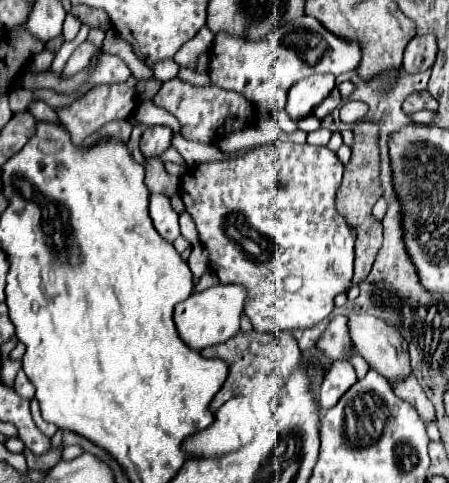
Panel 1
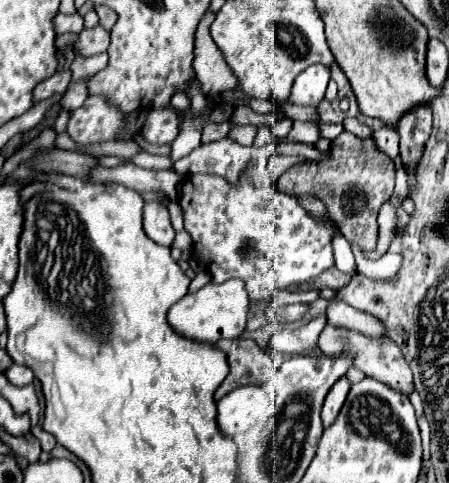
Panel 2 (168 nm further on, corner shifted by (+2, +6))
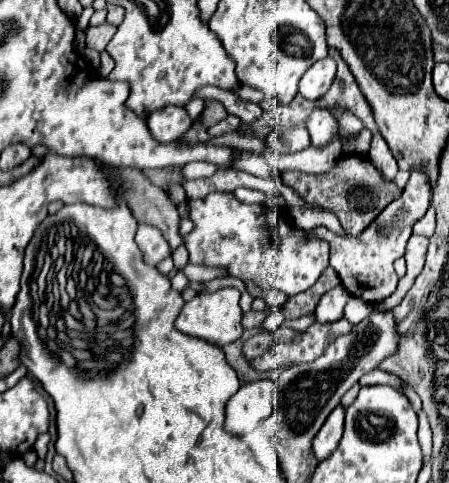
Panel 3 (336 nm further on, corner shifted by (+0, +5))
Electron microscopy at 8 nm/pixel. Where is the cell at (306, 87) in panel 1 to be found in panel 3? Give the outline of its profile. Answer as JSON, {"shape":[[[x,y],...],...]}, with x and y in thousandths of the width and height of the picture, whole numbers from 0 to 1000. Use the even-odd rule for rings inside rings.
{"shape":[[[739,118],[713,122],[677,151],[677,159],[668,164],[664,188],[673,193],[677,205],[704,209],[735,184],[744,155],[748,155],[748,126]]]}

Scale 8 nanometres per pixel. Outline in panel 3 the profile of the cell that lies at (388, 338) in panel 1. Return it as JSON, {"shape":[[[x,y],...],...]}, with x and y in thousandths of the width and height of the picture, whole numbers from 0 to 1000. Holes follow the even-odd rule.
{"shape":[[[762,590],[744,594],[735,607],[726,607],[708,636],[704,636],[704,665],[748,665],[748,660],[762,660],[766,652],[766,631],[771,623],[780,619],[780,611],[771,607],[771,598],[762,598]]]}

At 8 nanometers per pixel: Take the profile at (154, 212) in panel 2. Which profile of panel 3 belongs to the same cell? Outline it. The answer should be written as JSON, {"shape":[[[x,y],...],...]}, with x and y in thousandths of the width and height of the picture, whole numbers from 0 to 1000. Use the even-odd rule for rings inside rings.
{"shape":[[[307,466],[307,482],[298,499],[316,520],[325,549],[347,553],[361,536],[379,528],[379,516],[370,516],[370,499],[361,499],[361,482],[352,482],[352,474],[343,474],[339,466]]]}

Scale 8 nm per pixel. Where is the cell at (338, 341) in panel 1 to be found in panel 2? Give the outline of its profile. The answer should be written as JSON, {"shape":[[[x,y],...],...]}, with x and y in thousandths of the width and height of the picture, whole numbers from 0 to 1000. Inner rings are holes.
{"shape":[[[708,654],[664,683],[624,683],[601,700],[597,720],[615,729],[650,729],[650,733],[695,725],[708,716],[708,700],[722,675],[726,675],[726,654]]]}

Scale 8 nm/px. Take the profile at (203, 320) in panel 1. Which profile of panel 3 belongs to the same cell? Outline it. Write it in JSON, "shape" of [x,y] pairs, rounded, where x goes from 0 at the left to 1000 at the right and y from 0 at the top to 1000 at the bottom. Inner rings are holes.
{"shape":[[[503,594],[503,598],[486,598],[486,602],[472,602],[472,607],[450,607],[450,611],[437,611],[428,623],[410,627],[396,660],[392,660],[392,681],[410,694],[423,694],[423,698],[437,698],[437,702],[454,702],[472,714],[508,714],[508,710],[521,710],[526,702],[539,698],[539,673],[535,673],[535,660],[539,660],[539,640],[530,631],[535,623],[535,602],[521,598],[521,594]]]}

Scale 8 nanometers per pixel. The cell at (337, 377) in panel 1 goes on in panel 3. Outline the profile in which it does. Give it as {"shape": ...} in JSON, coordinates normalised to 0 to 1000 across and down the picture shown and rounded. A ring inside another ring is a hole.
{"shape":[[[753,839],[735,863],[726,867],[726,876],[717,880],[717,888],[708,892],[708,901],[695,909],[695,934],[704,954],[726,954],[735,946],[735,938],[744,938],[744,930],[753,925],[753,913],[762,905],[762,884],[766,884],[766,847]]]}

